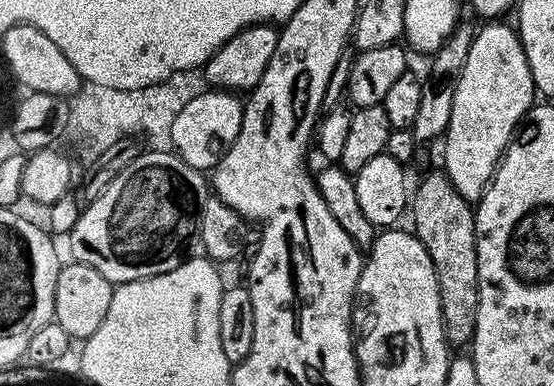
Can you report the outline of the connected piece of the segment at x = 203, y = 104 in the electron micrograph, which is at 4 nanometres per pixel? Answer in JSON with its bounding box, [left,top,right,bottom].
[172,89,243,173]

